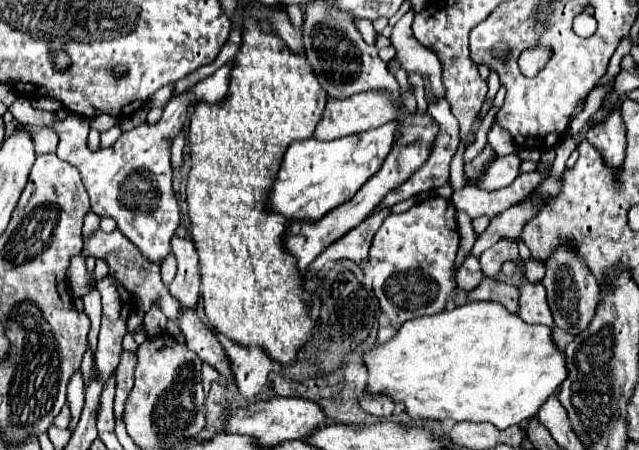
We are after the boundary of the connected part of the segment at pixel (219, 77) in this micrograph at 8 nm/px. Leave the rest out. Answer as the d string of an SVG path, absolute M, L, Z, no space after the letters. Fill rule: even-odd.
M231 59L213 75L189 87L185 93L175 95L167 103L163 117L157 125L143 123L131 131L125 131L119 141L109 149L91 151L87 147L90 122L83 115L69 113L63 121L55 123L55 131L59 131L57 157L79 169L83 185L91 197L91 211L101 217L113 217L123 235L127 235L127 239L131 239L139 247L139 251L153 263L161 263L167 257L171 249L171 235L175 233L181 217L177 199L171 189L171 137L177 135L183 127L191 105L201 101L221 103L225 99L233 65L235 63Z

